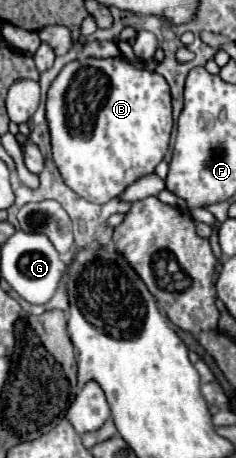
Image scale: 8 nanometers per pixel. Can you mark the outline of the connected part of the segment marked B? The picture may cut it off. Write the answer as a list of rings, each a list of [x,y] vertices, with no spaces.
[[[78,57],[62,67],[48,89],[46,121],[50,129],[52,159],[64,183],[90,203],[108,203],[140,175],[148,175],[164,159],[172,133],[172,97],[162,75],[138,69],[122,57]]]

